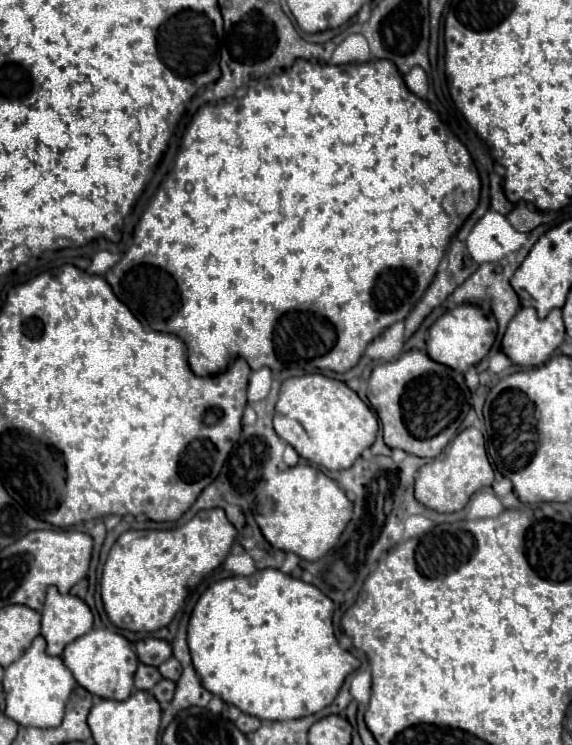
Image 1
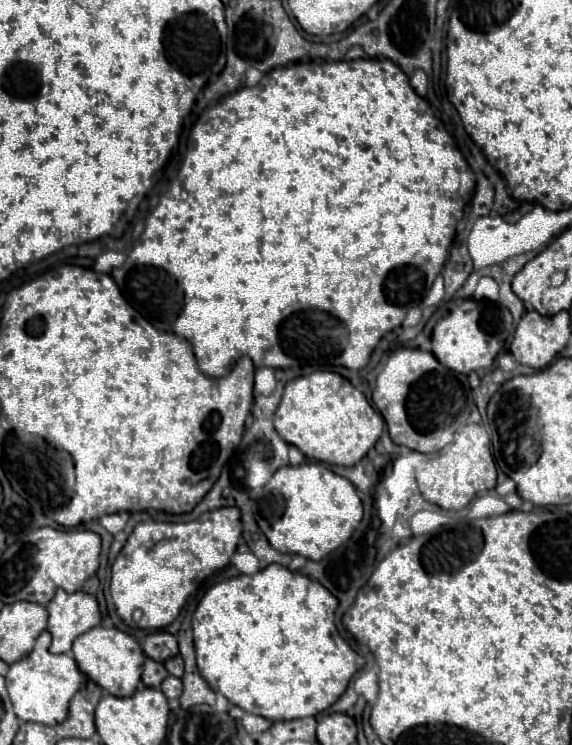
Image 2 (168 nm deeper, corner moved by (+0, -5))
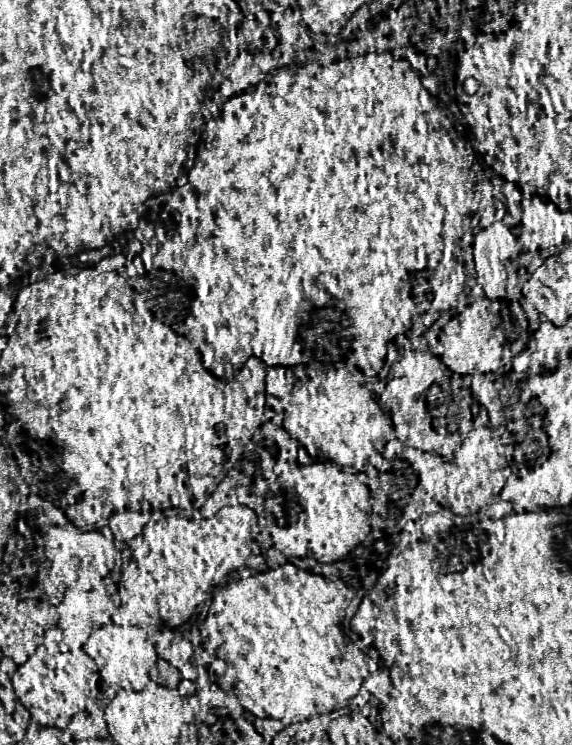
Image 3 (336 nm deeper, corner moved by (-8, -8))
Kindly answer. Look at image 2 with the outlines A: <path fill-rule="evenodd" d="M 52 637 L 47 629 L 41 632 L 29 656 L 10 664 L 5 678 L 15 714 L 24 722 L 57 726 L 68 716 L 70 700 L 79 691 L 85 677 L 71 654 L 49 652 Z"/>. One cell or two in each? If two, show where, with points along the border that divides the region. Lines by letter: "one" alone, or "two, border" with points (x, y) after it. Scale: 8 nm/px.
A: one

